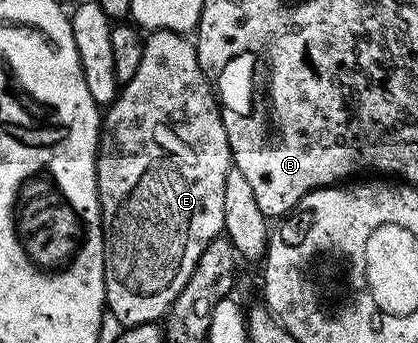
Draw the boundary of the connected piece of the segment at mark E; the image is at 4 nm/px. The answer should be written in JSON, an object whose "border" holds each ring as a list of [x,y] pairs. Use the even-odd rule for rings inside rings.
{"border":[[[155,30],[144,37],[142,64],[134,74],[134,79],[123,82],[117,92],[115,101],[107,106],[102,117],[100,144],[96,154],[96,186],[100,210],[104,220],[104,300],[107,312],[113,313],[121,323],[129,325],[150,325],[159,322],[171,309],[174,299],[178,299],[178,291],[186,287],[194,267],[198,263],[202,251],[210,242],[224,233],[224,208],[226,207],[226,175],[234,168],[232,163],[232,149],[226,139],[226,127],[220,118],[220,102],[205,77],[202,67],[198,63],[195,44],[185,34],[172,30]]]}

